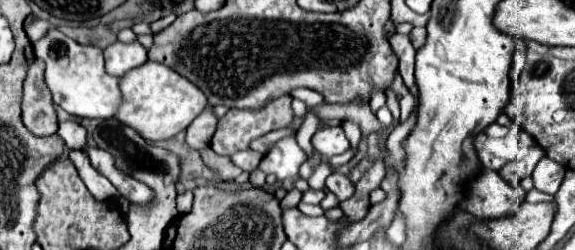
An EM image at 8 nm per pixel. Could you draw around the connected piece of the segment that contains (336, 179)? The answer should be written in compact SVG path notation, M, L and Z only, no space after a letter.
M333 173L327 177L327 189L333 191L339 201L345 201L355 193L355 183L351 183L351 179L345 175Z

